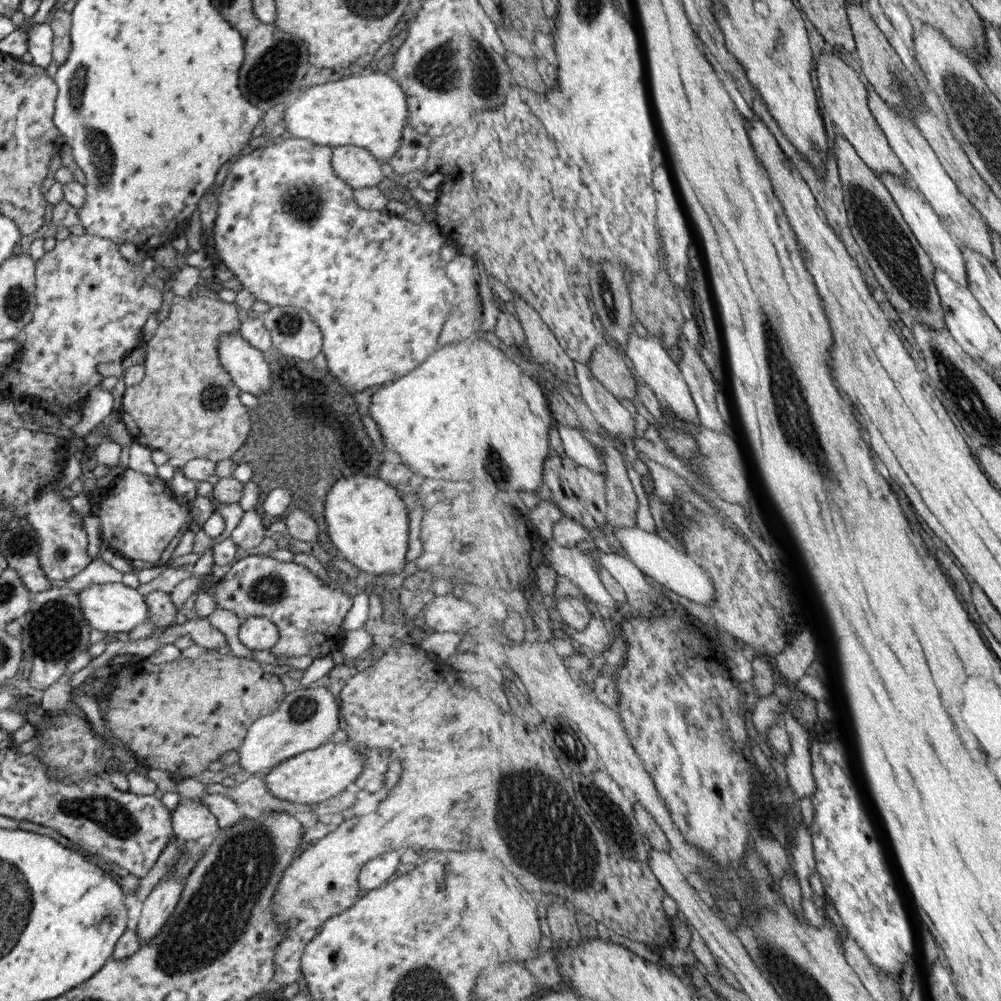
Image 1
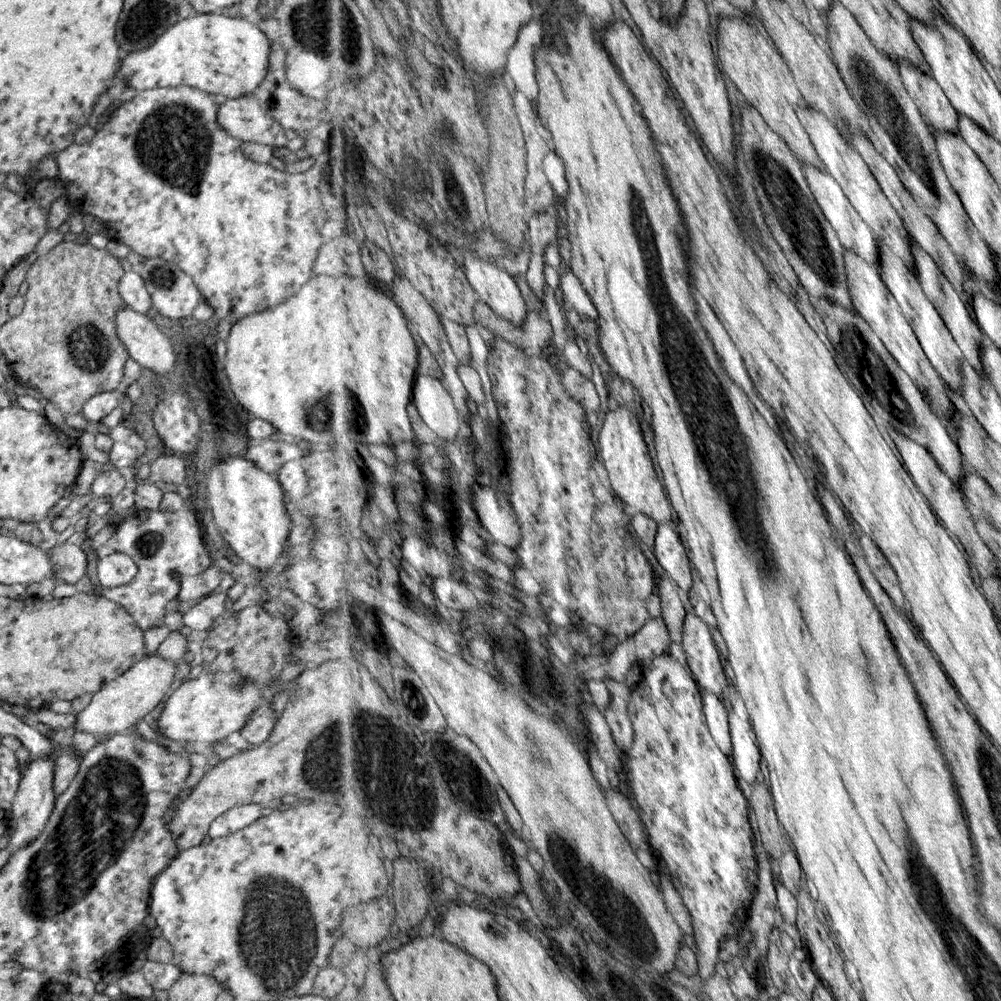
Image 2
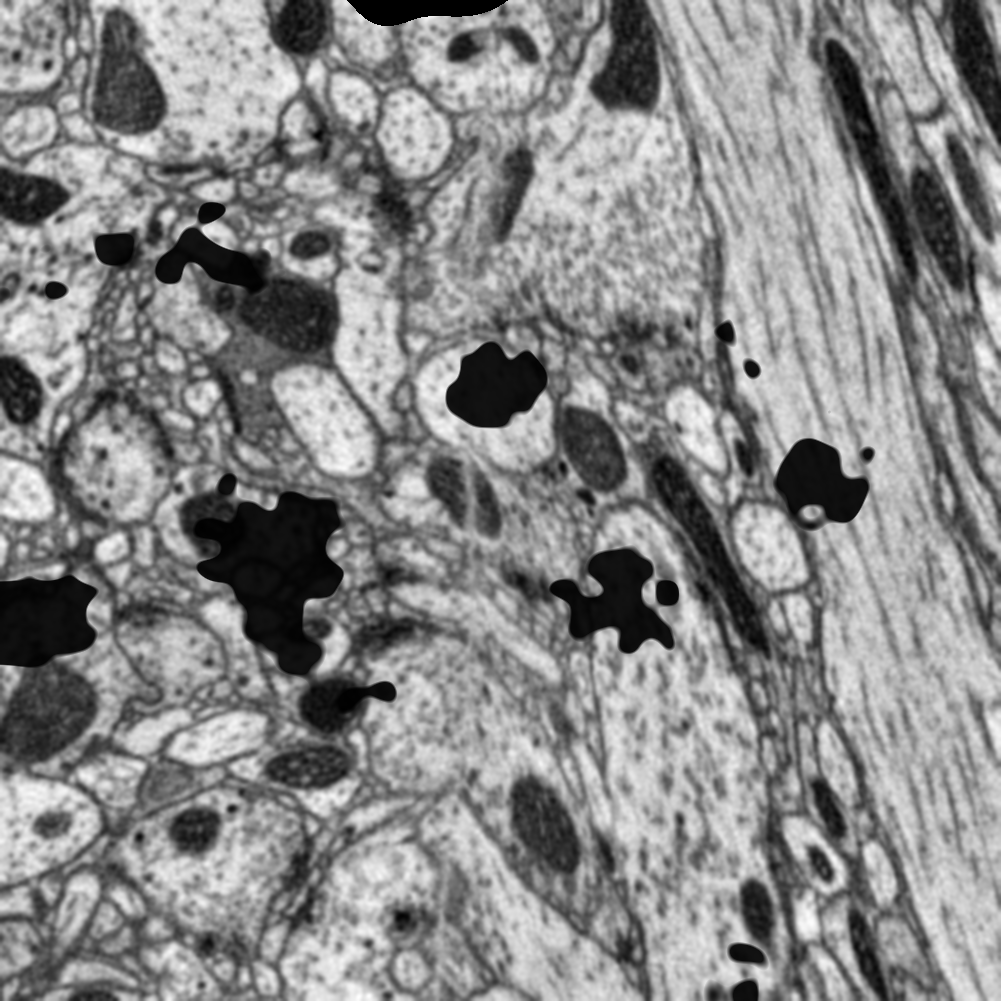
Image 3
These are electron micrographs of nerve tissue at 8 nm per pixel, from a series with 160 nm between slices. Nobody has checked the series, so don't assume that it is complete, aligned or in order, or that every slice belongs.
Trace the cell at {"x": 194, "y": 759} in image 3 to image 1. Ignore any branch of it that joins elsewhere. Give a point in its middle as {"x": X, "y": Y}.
{"x": 313, "y": 777}

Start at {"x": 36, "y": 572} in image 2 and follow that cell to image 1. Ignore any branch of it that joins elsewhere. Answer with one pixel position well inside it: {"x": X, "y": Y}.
{"x": 114, "y": 609}

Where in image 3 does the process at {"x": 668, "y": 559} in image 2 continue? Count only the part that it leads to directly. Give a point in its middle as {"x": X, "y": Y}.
{"x": 799, "y": 608}

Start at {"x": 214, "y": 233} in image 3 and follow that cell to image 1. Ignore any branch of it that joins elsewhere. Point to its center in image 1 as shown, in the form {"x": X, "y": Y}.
{"x": 247, "y": 366}

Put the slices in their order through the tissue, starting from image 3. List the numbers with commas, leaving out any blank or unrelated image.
3, 1, 2

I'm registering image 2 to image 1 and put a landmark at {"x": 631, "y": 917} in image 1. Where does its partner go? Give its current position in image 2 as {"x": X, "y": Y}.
{"x": 487, "y": 876}

